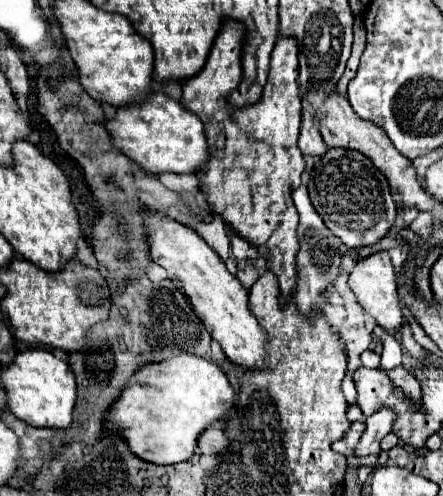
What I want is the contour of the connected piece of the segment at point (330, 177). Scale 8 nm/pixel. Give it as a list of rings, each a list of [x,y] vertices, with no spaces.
[[[330,148],[310,170],[310,180],[306,186],[312,206],[328,230],[348,248],[376,244],[396,222],[398,212],[386,176],[382,176],[370,158],[356,150]]]

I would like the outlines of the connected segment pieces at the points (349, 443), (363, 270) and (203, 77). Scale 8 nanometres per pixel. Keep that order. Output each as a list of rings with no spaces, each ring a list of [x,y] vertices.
[[[352,422],[350,430],[346,432],[346,436],[342,436],[340,440],[336,440],[336,442],[332,444],[332,450],[334,450],[334,452],[340,452],[340,454],[344,454],[344,456],[354,454],[354,446],[358,444],[358,440],[360,440],[360,436],[362,436],[364,430],[366,430],[364,422]]]
[[[376,252],[374,256],[366,256],[366,260],[358,260],[350,278],[348,278],[348,286],[356,294],[358,304],[376,320],[378,326],[382,326],[384,330],[394,332],[404,324],[404,316],[402,316],[400,306],[398,306],[394,266],[390,262],[388,252]]]
[[[232,20],[224,24],[202,72],[182,84],[184,94],[180,102],[182,106],[186,106],[188,112],[194,112],[204,122],[204,134],[208,142],[208,162],[200,172],[196,172],[196,178],[200,182],[200,192],[206,194],[206,202],[212,210],[212,216],[222,216],[224,224],[228,224],[236,236],[244,238],[250,246],[256,248],[256,258],[264,258],[266,270],[276,274],[280,292],[282,292],[282,304],[286,304],[292,298],[292,292],[296,288],[296,278],[298,278],[296,276],[298,212],[292,202],[292,192],[294,188],[300,186],[300,176],[304,172],[304,158],[298,148],[298,132],[300,132],[300,94],[298,94],[298,84],[296,84],[298,46],[292,38],[284,38],[284,36],[278,38],[272,52],[268,82],[264,86],[264,94],[260,102],[254,106],[236,110],[230,104],[226,104],[226,96],[240,84],[240,78],[242,78],[242,64],[240,64],[242,38],[244,38],[242,24],[236,24]]]

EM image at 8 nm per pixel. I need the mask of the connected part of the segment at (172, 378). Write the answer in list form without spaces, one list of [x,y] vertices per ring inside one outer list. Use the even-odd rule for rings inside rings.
[[[180,354],[146,364],[122,390],[106,424],[130,444],[130,452],[150,464],[178,464],[192,458],[196,440],[212,422],[220,420],[234,404],[234,390],[222,368],[202,356]]]

